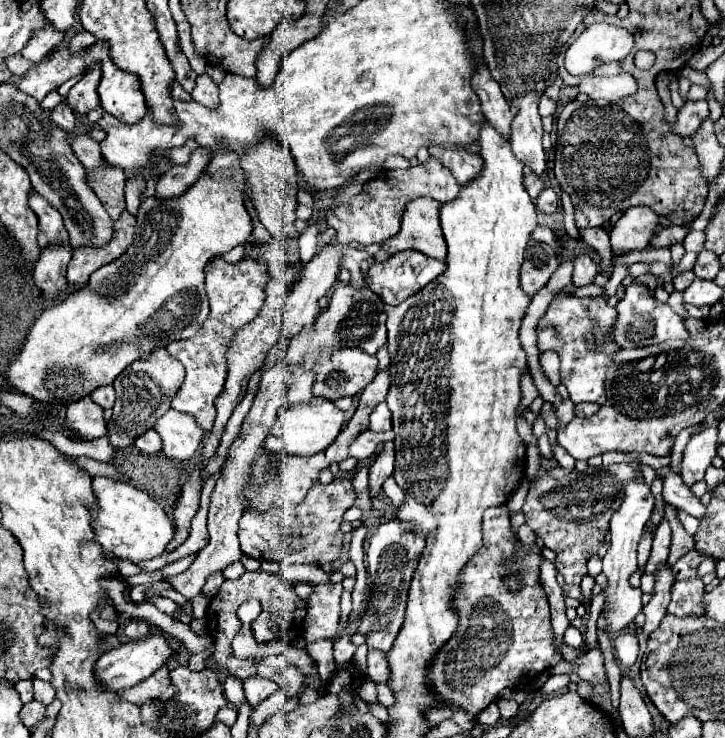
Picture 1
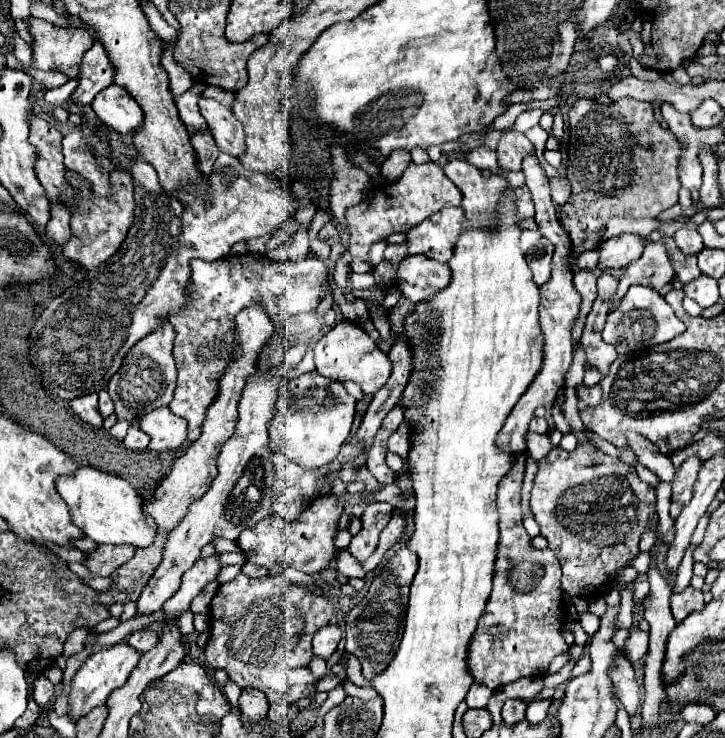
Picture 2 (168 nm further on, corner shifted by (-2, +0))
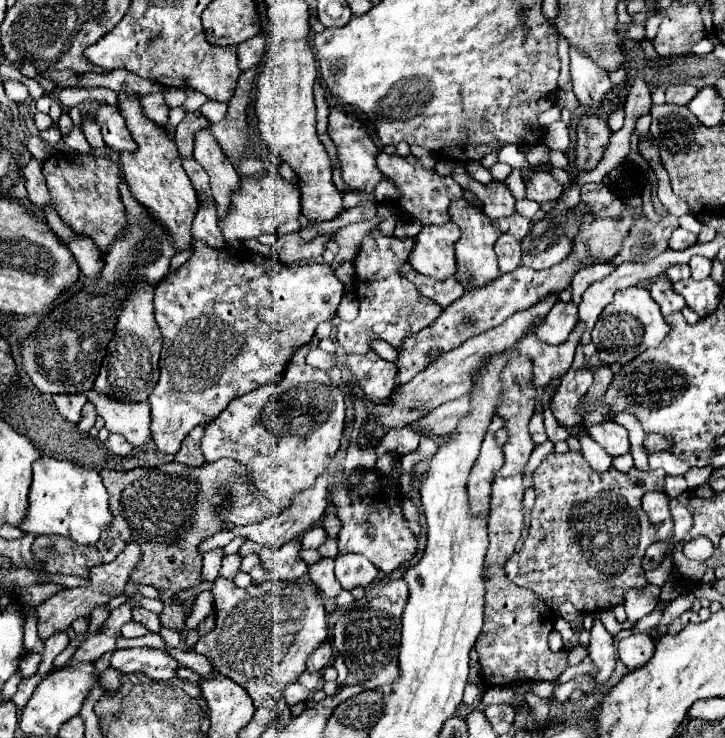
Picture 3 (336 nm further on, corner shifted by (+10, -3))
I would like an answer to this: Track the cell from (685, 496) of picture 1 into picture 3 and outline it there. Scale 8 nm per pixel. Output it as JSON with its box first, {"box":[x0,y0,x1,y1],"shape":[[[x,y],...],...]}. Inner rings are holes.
{"box":[586,420,628,456],"shape":[[[604,420],[600,424],[588,426],[586,434],[594,442],[598,442],[610,456],[628,454],[628,432],[624,426],[612,422],[612,420]]]}

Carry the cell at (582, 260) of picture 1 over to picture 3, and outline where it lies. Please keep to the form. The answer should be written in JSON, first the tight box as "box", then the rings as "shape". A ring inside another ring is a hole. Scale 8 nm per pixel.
{"box":[536,302,578,346],"shape":[[[556,302],[550,314],[546,316],[544,324],[536,326],[536,336],[546,344],[554,346],[562,344],[568,338],[568,334],[574,330],[576,320],[578,320],[578,308],[572,302],[568,304]]]}

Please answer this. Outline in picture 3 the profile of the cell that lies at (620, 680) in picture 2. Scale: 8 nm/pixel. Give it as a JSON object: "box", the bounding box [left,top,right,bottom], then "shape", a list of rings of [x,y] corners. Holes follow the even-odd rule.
{"box":[588,620,616,682],"shape":[[[594,620],[594,626],[592,626],[590,634],[592,634],[592,638],[590,638],[588,656],[598,666],[598,678],[596,678],[596,682],[604,682],[604,680],[610,678],[610,674],[614,672],[614,664],[616,664],[614,638],[604,628],[604,624],[600,620]]]}

